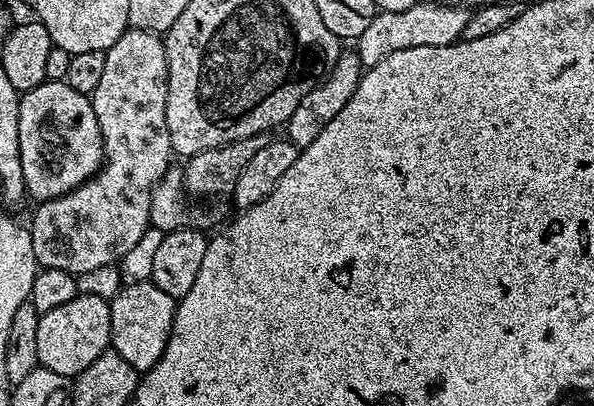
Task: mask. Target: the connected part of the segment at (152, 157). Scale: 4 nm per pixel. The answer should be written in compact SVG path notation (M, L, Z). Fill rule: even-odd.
M128 29L107 51L105 70L97 89L89 96L103 138L103 165L80 187L56 199L44 199L31 215L29 230L33 253L40 268L65 269L78 277L101 265L118 264L151 226L151 194L172 166L173 152L165 121L167 100L167 45L158 34Z

